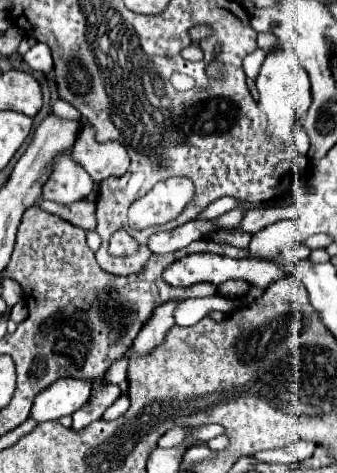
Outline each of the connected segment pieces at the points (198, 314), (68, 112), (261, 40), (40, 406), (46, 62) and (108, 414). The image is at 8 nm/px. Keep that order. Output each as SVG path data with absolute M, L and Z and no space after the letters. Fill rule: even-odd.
M213 295L203 298L190 298L185 299L177 311L174 312L175 324L183 327L195 325L199 322L199 319L203 319L209 311L217 310L229 315L235 311L235 309L240 309L244 304L239 300L227 300L219 297L219 295ZM189 317L193 317L189 321Z
M57 99L57 103L53 105L53 113L59 117L59 119L73 119L73 121L79 121L81 115L77 115L77 111L63 99Z
M263 32L257 34L257 44L259 48L266 52L271 51L272 48L280 45L274 34Z
M57 379L57 383L51 383L45 391L41 391L35 397L31 417L37 423L43 421L55 421L63 415L71 415L79 407L87 403L87 397L91 393L91 383L87 379Z
M37 43L33 49L29 49L29 53L23 57L25 63L35 69L35 71L43 71L49 73L53 69L53 61L51 61L51 51L47 43Z
M121 393L121 396L111 405L107 407L107 411L103 413L103 419L105 421L111 421L111 419L117 419L121 415L125 415L125 411L129 409L129 397L125 393Z

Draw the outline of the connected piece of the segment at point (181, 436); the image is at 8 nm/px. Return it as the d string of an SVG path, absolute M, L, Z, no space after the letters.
M177 427L177 429L171 429L171 431L167 431L167 433L157 441L157 447L161 447L161 449L173 449L173 447L181 445L181 443L189 437L191 431L193 431L193 427Z

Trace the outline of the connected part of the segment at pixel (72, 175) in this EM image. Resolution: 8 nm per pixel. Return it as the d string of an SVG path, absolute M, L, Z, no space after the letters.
M67 149L53 159L53 171L43 185L43 197L59 205L71 205L85 199L91 189L91 175L73 159L73 151Z

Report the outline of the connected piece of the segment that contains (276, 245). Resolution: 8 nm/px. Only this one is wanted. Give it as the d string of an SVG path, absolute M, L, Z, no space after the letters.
M285 219L253 233L249 253L251 253L251 259L273 261L277 253L289 249L299 241L301 241L301 233L297 231L295 223L291 219Z

